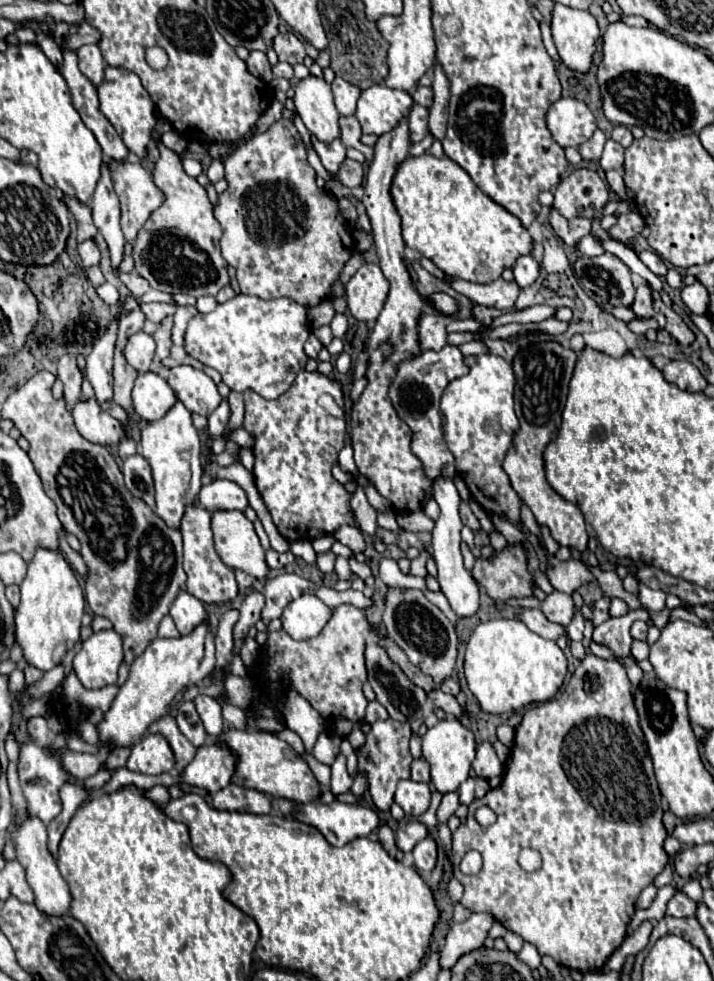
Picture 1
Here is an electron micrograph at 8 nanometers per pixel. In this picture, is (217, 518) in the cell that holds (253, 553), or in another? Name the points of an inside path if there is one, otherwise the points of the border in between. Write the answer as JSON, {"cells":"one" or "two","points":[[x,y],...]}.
{"cells":"one","points":[[238,533]]}

